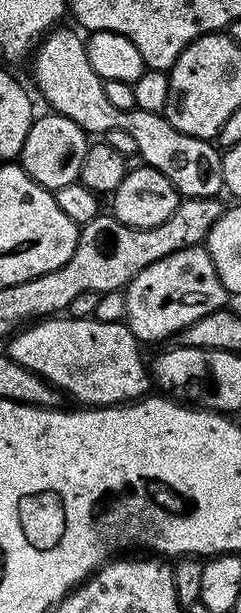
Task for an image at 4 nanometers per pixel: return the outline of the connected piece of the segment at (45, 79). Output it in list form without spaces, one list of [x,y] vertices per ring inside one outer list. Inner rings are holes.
[[[66,25],[49,32],[33,52],[34,83],[46,98],[51,112],[68,117],[84,129],[87,136],[102,137],[112,129],[124,129],[136,140],[137,158],[168,177],[182,199],[217,199],[224,191],[222,151],[209,139],[188,137],[166,120],[165,114],[147,111],[121,111],[108,102],[104,80],[88,65],[84,39]]]

